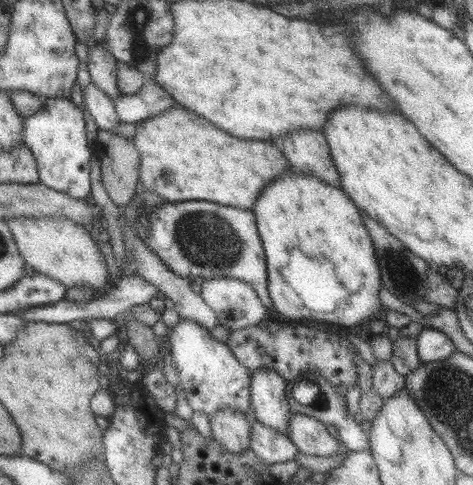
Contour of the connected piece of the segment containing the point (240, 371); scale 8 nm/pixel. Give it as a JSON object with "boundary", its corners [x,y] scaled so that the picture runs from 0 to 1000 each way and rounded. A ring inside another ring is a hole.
{"boundary":[[[378,658],[359,680],[357,730],[400,837],[438,858],[471,839],[518,854],[529,843],[531,773],[529,765],[497,740],[488,720],[471,703],[450,699],[442,680],[412,662]]]}

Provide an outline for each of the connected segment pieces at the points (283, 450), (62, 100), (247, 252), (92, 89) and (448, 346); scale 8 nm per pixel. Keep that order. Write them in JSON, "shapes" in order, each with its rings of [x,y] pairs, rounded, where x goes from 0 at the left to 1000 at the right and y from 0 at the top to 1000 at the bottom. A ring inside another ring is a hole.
{"shapes":[[[[543,866],[529,876],[526,924],[567,959],[619,948],[628,936],[628,922],[607,897],[577,889]]],[[[99,200],[76,233],[49,243],[47,293],[74,324],[82,377],[159,412],[188,404],[197,311],[184,303],[182,280],[173,225],[159,219],[148,200]]],[[[387,414],[340,419],[315,429],[307,441],[313,449],[311,472],[298,476],[309,507],[338,532],[342,544],[368,565],[385,573],[410,575],[416,569],[429,577],[446,573],[493,573],[531,588],[541,610],[567,639],[577,639],[577,627],[564,602],[564,561],[558,518],[543,480],[539,447],[531,433],[503,431],[493,425],[471,425],[438,414]]],[[[186,171],[175,186],[173,219],[180,219],[209,270],[241,272],[243,262],[256,252],[247,243],[237,206],[201,171]]],[[[907,676],[875,678],[882,732],[890,746],[911,746],[945,738],[964,718],[958,703],[934,685]]]]}

